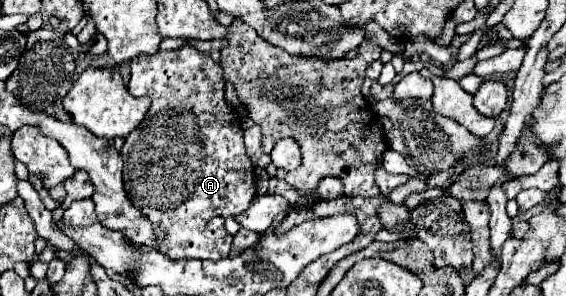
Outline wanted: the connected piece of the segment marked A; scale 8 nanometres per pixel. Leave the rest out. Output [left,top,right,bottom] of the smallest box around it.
[121,46,255,260]

